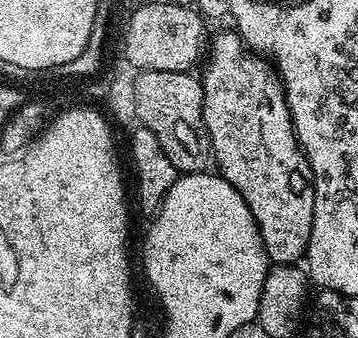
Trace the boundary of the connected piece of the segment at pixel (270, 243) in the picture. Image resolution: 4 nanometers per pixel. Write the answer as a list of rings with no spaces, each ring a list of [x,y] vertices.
[[[238,30],[219,31],[211,39],[211,52],[207,55],[207,68],[201,74],[203,85],[203,126],[206,142],[209,144],[209,155],[215,158],[218,174],[223,176],[241,197],[245,197],[245,205],[249,205],[249,213],[257,221],[257,229],[261,233],[263,247],[267,251],[268,260],[272,264],[298,264],[301,257],[307,254],[307,242],[309,233],[313,229],[313,201],[315,200],[315,186],[311,180],[311,166],[305,157],[298,139],[295,138],[295,129],[291,126],[291,111],[287,108],[287,96],[283,94],[283,81],[279,77],[278,71],[262,54],[250,50],[246,43],[243,42],[243,36]]]

